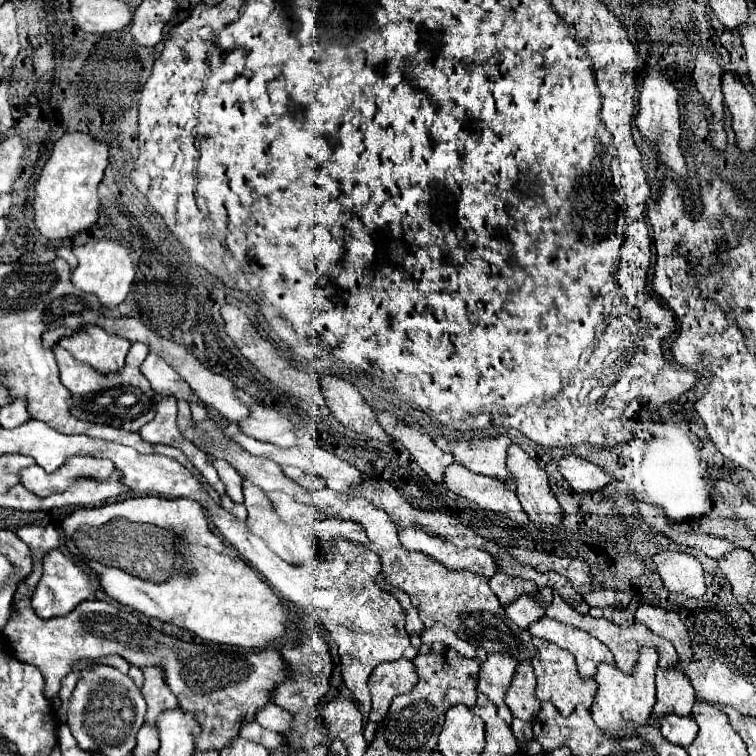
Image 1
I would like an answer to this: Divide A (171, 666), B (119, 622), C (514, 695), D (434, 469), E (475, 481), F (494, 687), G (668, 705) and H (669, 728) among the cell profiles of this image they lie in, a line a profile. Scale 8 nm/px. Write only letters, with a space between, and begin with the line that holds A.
A B
C
D
E
F
G
H

